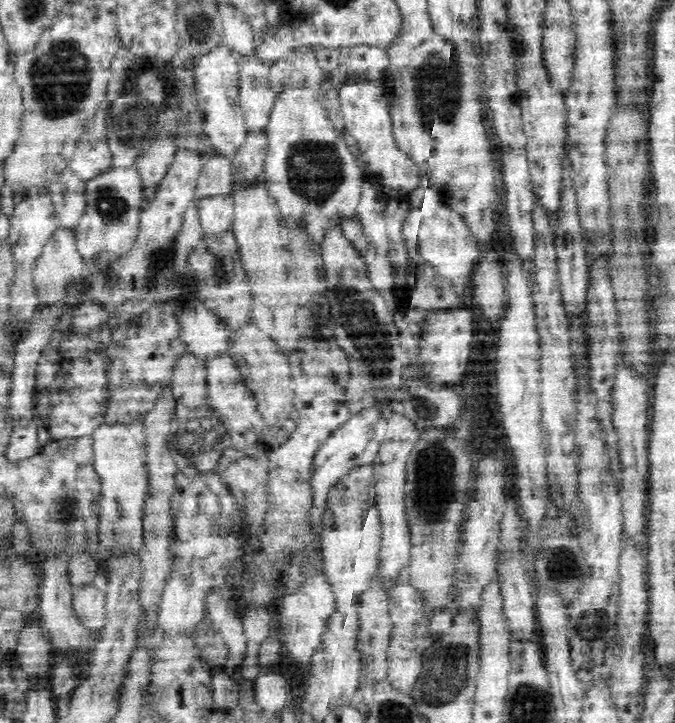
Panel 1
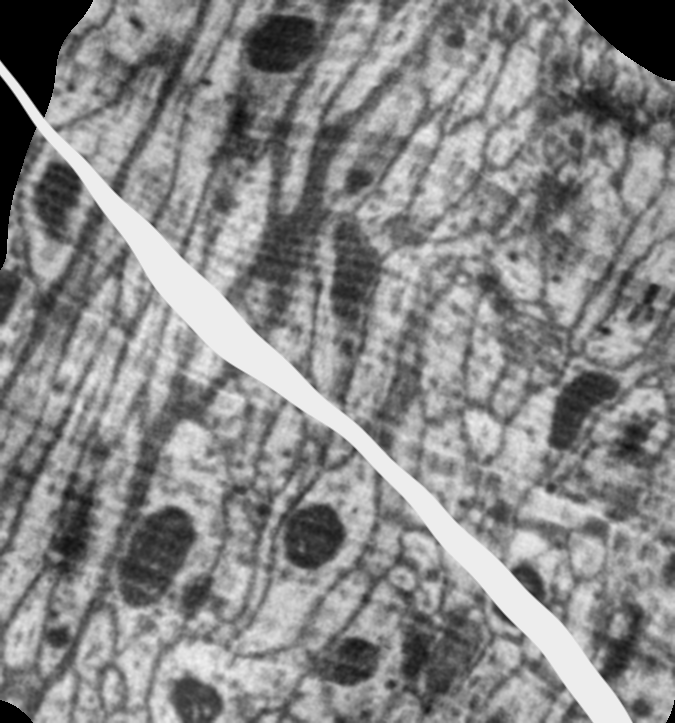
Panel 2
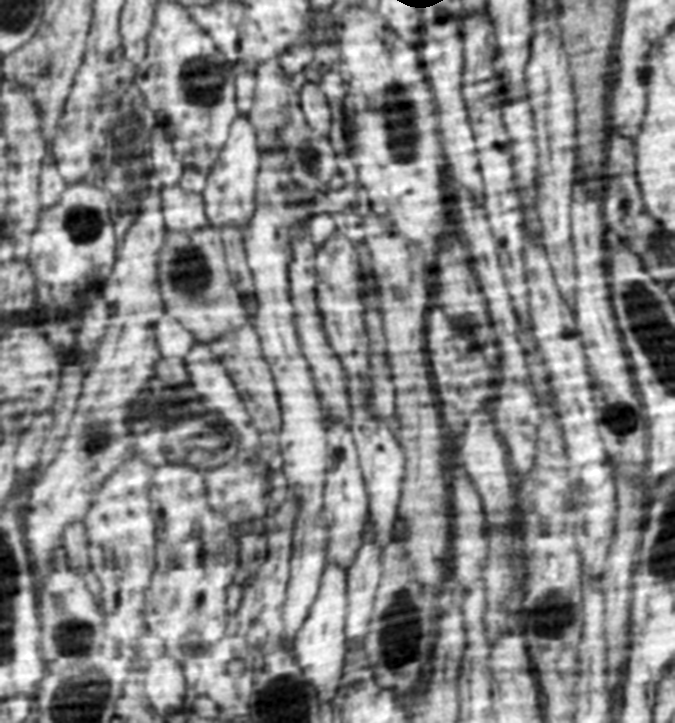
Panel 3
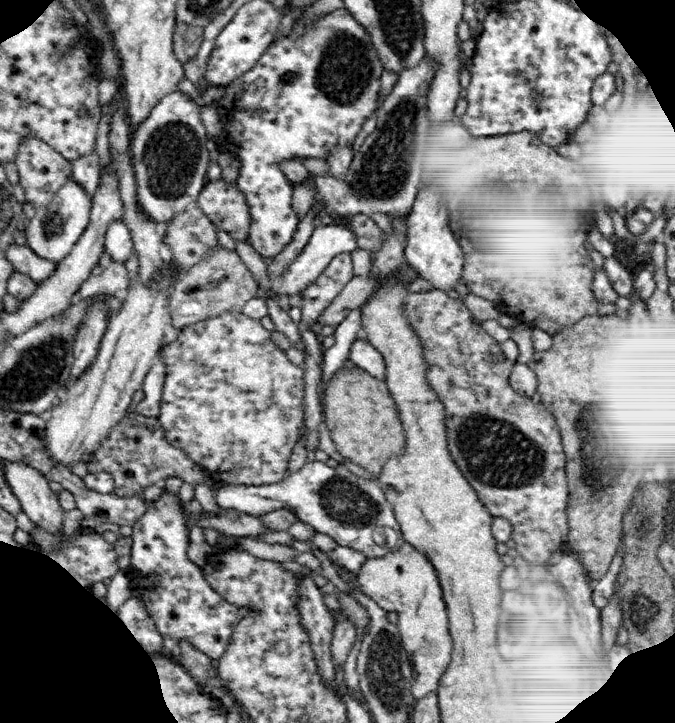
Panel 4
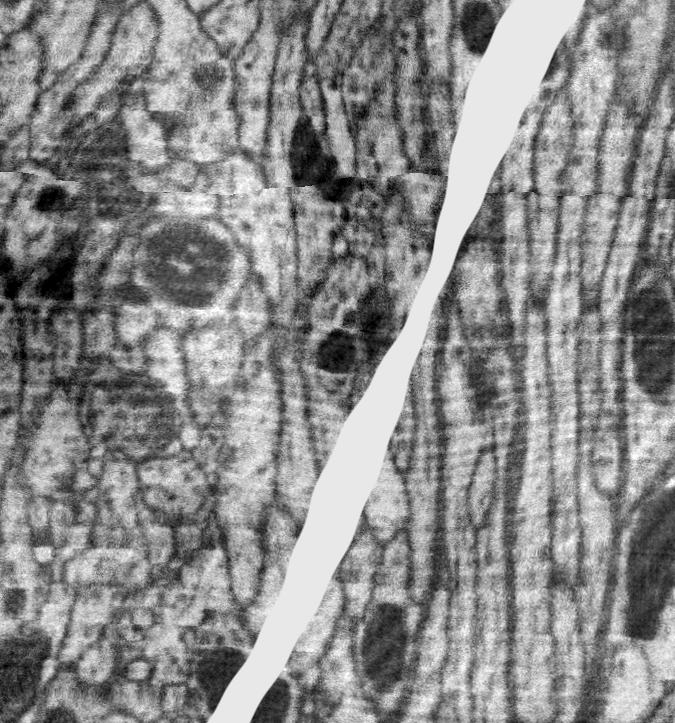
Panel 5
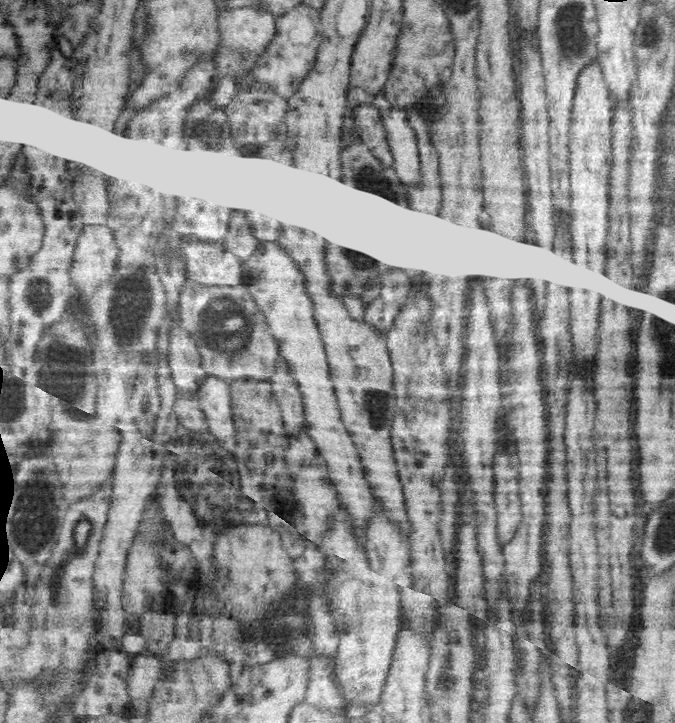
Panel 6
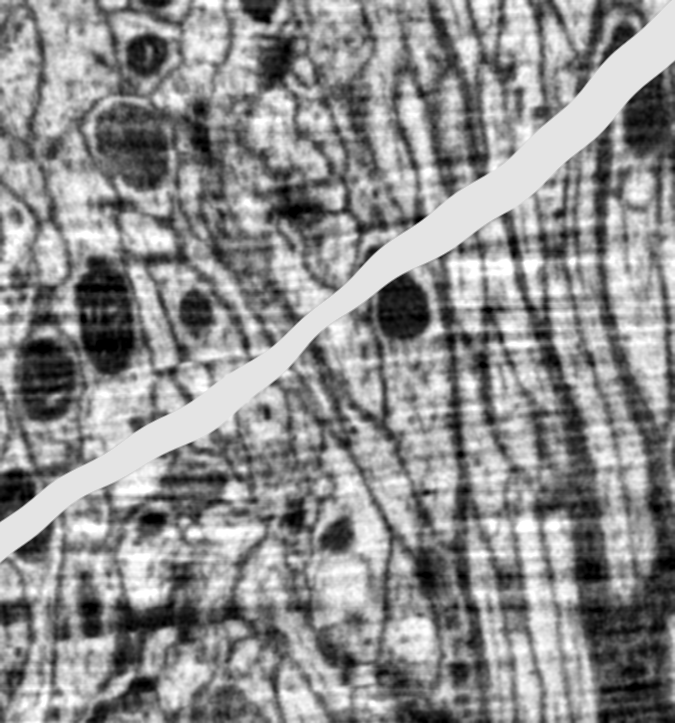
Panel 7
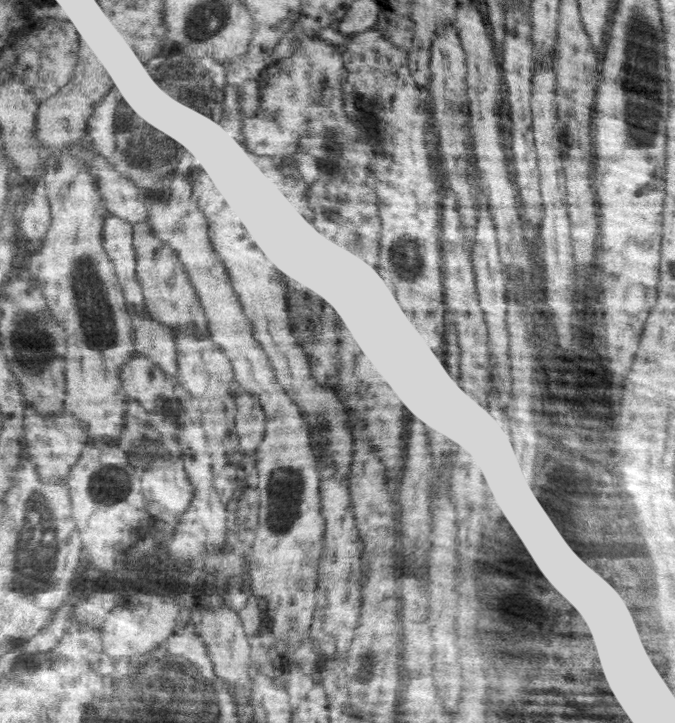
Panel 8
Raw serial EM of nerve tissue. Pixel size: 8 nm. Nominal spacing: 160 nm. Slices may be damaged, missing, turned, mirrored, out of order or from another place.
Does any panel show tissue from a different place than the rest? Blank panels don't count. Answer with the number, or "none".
4

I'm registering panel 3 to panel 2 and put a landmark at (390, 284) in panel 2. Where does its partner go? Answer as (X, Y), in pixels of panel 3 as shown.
(336, 406)

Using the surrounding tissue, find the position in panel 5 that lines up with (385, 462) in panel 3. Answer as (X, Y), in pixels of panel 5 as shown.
(386, 509)

